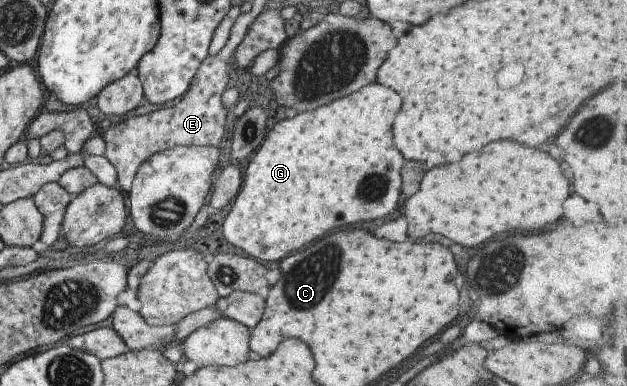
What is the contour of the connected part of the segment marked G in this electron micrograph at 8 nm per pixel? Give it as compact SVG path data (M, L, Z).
M372 82L346 98L334 99L328 106L276 122L244 168L240 190L231 200L230 211L221 224L223 237L242 254L272 262L298 251L332 228L388 216L400 196L402 156L392 146L390 136L390 124L398 108L400 98L392 90Z

